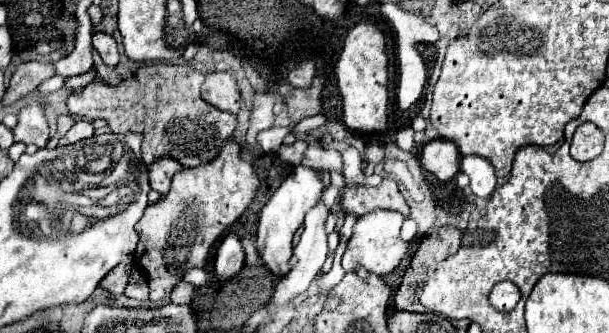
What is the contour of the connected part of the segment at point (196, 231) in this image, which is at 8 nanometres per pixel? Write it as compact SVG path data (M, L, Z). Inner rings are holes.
M234 138L220 148L220 156L200 168L182 168L172 178L170 192L158 202L148 204L142 220L136 224L140 236L136 246L136 264L146 274L150 300L162 300L172 286L182 280L188 268L204 268L210 248L236 222L260 186L260 178L252 162L242 158L242 146Z

